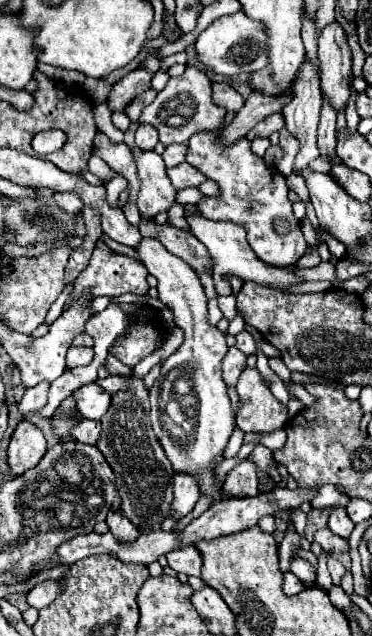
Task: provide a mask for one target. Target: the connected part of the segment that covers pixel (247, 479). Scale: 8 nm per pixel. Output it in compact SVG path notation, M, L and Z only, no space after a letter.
M242 461L234 467L224 481L224 489L230 497L244 497L244 495L258 495L258 477L254 465L250 461Z

